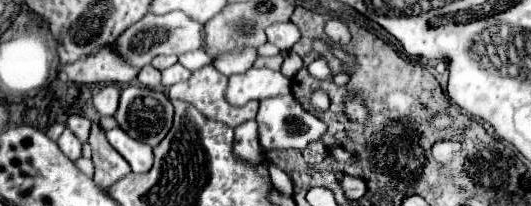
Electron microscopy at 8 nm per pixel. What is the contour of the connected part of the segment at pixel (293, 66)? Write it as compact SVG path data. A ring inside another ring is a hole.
M287 50L287 52L281 52L281 54L283 54L283 58L285 58L285 62L283 62L283 66L281 66L281 72L285 72L285 74L295 74L295 72L303 66L303 60L301 60L295 52Z

